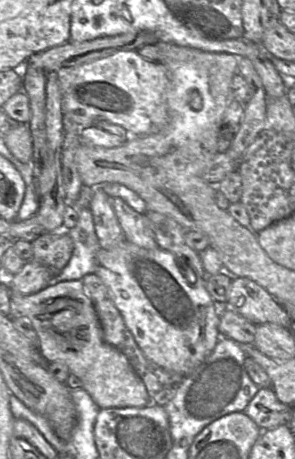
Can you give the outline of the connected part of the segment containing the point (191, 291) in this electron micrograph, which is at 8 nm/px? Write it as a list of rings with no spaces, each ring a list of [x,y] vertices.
[[[125,240],[123,243],[112,249],[99,249],[97,253],[97,267],[94,273],[99,276],[102,282],[106,285],[114,305],[121,313],[125,325],[132,333],[143,354],[148,360],[166,371],[173,372],[184,377],[190,375],[211,354],[217,342],[221,338],[221,334],[218,329],[221,308],[211,298],[206,289],[204,280],[197,280],[195,284],[191,284],[187,280],[184,274],[184,269],[180,266],[173,253],[160,247],[156,249],[145,249]]]

